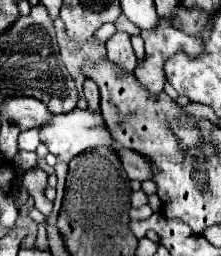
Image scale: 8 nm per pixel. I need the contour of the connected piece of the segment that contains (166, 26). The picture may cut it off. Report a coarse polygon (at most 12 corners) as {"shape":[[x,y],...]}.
{"shape":[[173,16],[141,30],[145,58],[137,76],[149,76],[153,94],[167,82],[163,64],[177,52],[197,56],[203,38],[175,26]]}

